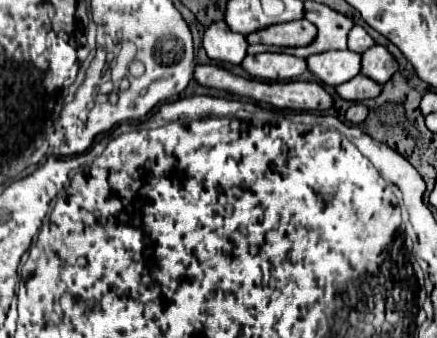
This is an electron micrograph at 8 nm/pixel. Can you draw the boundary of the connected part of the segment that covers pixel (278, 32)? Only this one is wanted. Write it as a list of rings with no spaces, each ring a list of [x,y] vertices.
[[[302,19],[302,21],[278,23],[274,27],[256,31],[248,35],[248,43],[264,43],[278,47],[306,47],[316,39],[316,35],[318,29],[312,23],[308,23],[308,19]]]

